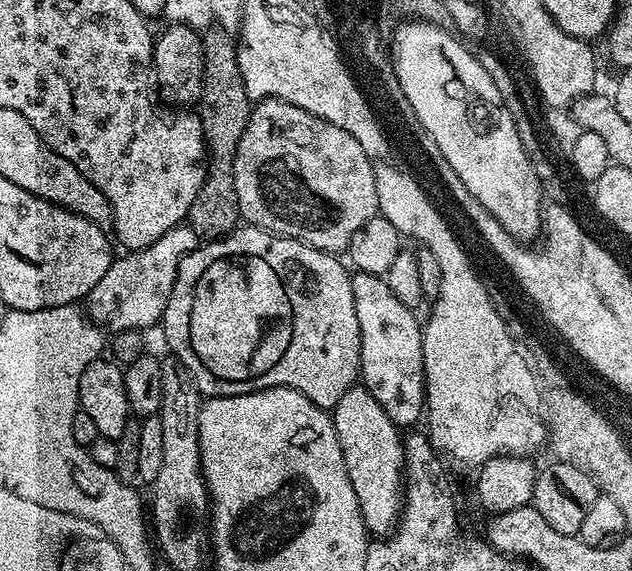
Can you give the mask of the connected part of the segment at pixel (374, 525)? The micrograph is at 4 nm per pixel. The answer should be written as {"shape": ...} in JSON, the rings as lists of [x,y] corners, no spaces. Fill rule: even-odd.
{"shape":[[[361,384],[343,392],[339,404],[335,404],[332,408],[331,417],[335,432],[339,436],[339,448],[343,452],[343,460],[347,464],[347,476],[351,476],[351,484],[355,488],[355,496],[363,512],[365,526],[369,529],[370,535],[388,535],[403,509],[403,475],[407,467],[402,431],[397,423],[392,422],[387,416],[387,412],[383,412],[379,400],[375,400],[375,396],[371,396],[371,392]]]}

